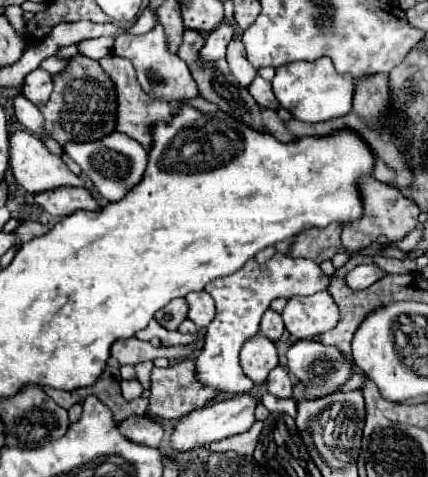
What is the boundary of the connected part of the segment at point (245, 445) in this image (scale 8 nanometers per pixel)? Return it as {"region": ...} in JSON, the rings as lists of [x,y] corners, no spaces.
{"region":[[[257,421],[249,431],[245,431],[243,435],[233,435],[231,439],[223,439],[219,443],[211,445],[211,451],[235,451],[239,455],[253,455],[259,433],[263,429],[263,423]]]}

